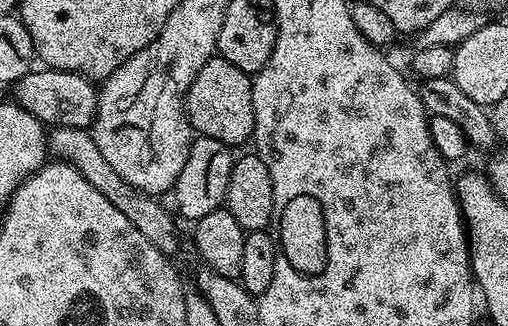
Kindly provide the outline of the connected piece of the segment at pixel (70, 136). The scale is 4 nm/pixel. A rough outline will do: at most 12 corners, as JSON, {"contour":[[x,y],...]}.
{"contour":[[54,127],[47,154],[77,167],[164,255],[180,235],[157,196],[110,169],[91,130]]}

